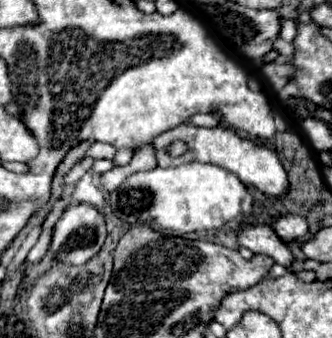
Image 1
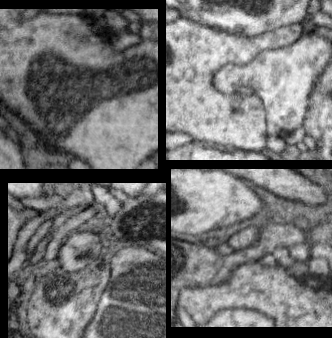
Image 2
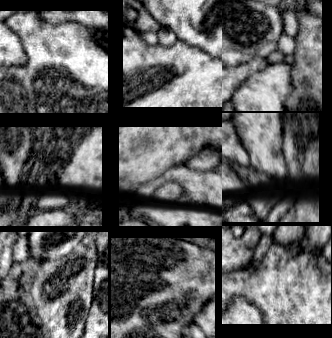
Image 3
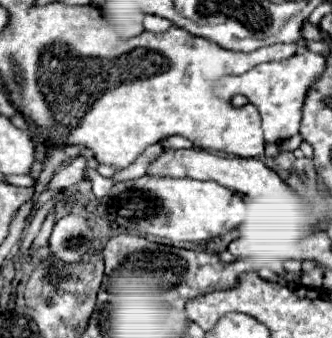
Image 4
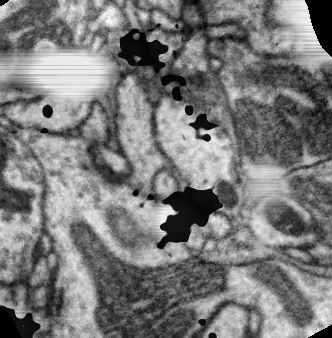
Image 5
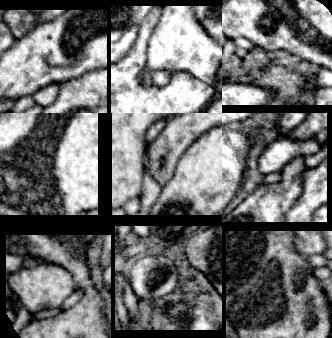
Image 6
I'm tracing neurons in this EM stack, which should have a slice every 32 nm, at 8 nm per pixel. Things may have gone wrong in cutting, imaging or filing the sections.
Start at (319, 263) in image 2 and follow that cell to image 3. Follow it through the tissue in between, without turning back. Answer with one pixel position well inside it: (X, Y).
(319, 233)

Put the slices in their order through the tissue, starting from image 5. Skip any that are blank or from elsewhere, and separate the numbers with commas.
5, 3, 1, 6, 4, 2

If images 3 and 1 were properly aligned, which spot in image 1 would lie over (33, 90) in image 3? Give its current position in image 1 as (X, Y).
(47, 53)

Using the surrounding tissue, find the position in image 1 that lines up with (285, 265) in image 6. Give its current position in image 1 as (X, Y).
(187, 305)

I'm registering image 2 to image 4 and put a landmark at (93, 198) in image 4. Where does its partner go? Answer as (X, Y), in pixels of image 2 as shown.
(105, 218)

